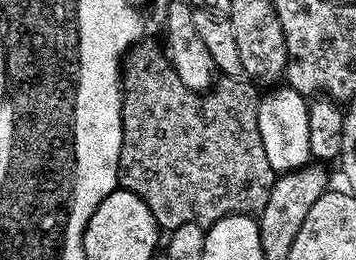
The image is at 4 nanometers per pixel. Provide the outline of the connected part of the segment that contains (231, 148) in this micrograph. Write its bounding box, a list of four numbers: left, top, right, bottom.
[119,39,276,230]

